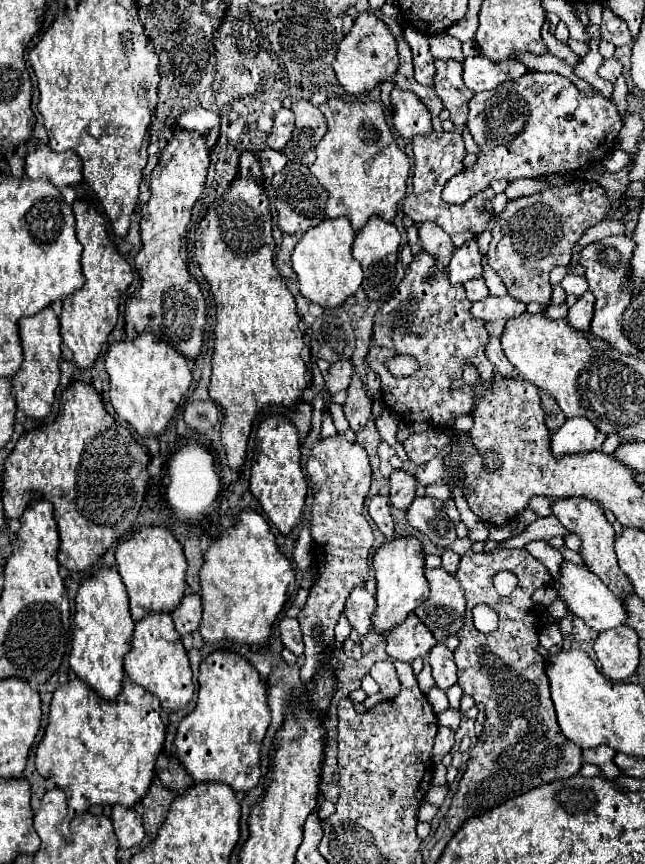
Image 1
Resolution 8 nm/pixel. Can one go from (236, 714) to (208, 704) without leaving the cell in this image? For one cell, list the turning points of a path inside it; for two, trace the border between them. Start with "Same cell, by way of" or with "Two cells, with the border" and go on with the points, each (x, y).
Same cell, by way of (231, 721), (207, 707)

